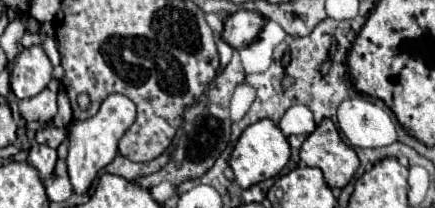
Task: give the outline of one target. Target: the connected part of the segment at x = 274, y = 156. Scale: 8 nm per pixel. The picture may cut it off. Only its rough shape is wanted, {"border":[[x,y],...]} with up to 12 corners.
{"border":[[273,120],[247,128],[231,152],[235,182],[277,176],[289,142]]}

